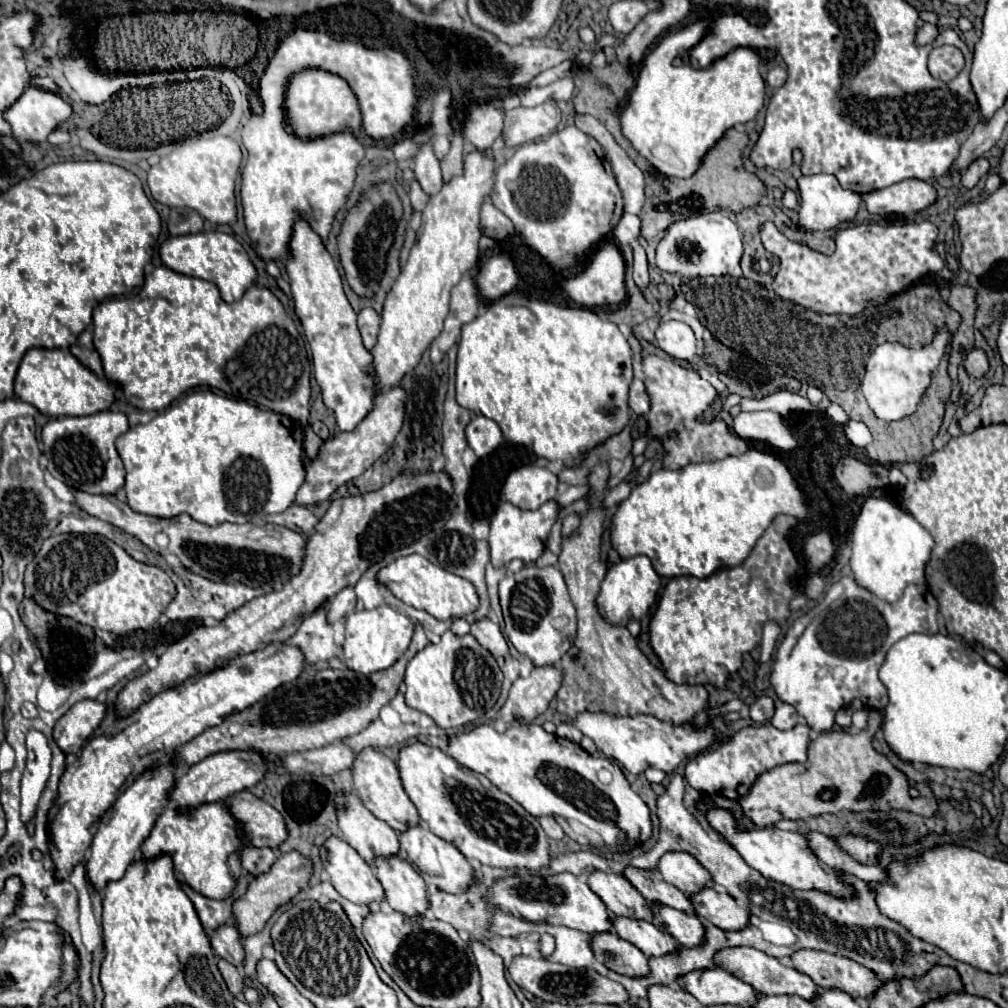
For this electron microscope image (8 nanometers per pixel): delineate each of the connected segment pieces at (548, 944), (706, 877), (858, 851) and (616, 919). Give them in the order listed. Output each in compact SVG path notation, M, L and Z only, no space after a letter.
M542 934L540 944L538 944L538 952L540 952L540 956L544 956L544 958L548 958L548 956L554 952L554 938L552 938L550 934Z
M666 852L658 860L658 872L668 884L676 886L686 896L700 892L712 880L708 870L704 870L700 862L686 852Z
M846 834L842 838L836 838L836 842L858 862L862 864L874 864L878 854L880 854L880 848L882 848L882 842L872 842L864 836L854 836L854 834Z
M610 914L610 920L612 920L612 932L616 932L620 938L634 944L648 958L678 950L676 940L672 936L668 936L666 932L658 930L652 922L624 918L624 916L616 916L616 914Z

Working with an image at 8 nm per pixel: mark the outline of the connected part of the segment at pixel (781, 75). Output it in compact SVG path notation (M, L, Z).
M776 66L776 68L772 68L772 70L768 72L768 84L770 84L772 88L780 88L784 82L786 82L786 70L784 70L784 68Z

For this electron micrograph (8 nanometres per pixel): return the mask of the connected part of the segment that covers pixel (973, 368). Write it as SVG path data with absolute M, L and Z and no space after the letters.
M960 346L960 352L964 354L964 370L968 372L968 376L974 376L974 378L984 378L990 364L988 364L988 356L984 350L980 348L962 348Z

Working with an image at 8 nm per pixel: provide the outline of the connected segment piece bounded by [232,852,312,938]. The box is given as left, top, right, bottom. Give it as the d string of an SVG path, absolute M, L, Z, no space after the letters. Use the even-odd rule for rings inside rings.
M288 852L288 854L282 854L276 864L272 864L272 868L260 876L256 876L248 888L246 888L246 894L242 898L238 898L234 904L232 904L232 912L234 912L234 920L236 920L236 928L240 932L240 936L252 936L252 934L258 934L268 918L272 916L272 912L286 904L290 898L294 898L298 894L298 890L302 890L302 886L308 882L312 874L312 866L310 862L298 854L298 852Z

